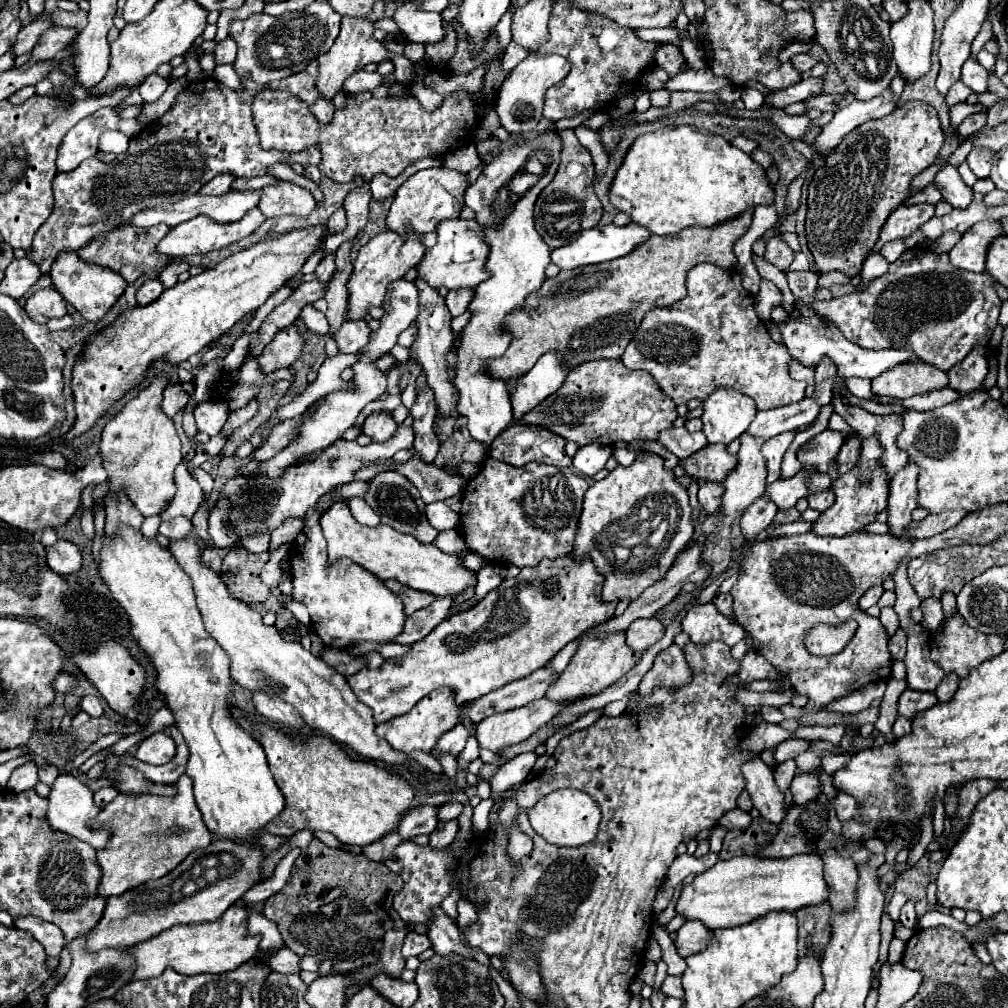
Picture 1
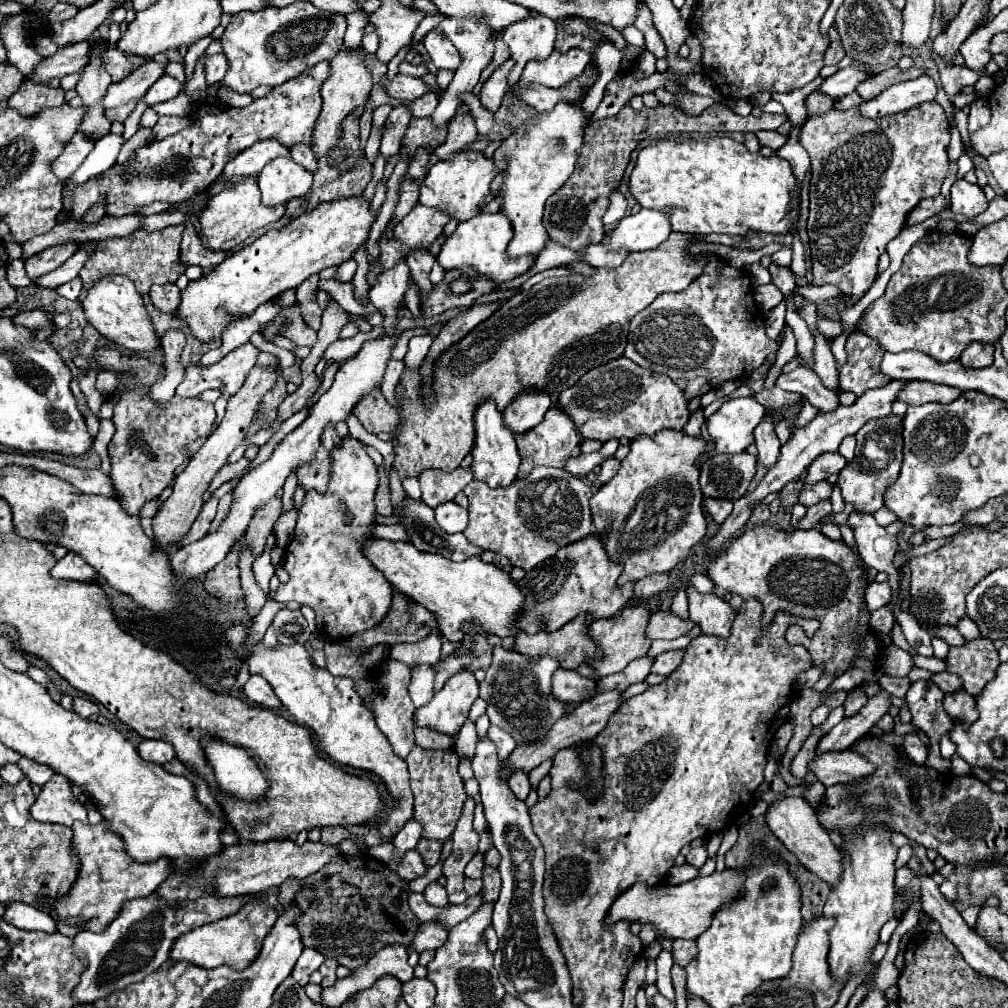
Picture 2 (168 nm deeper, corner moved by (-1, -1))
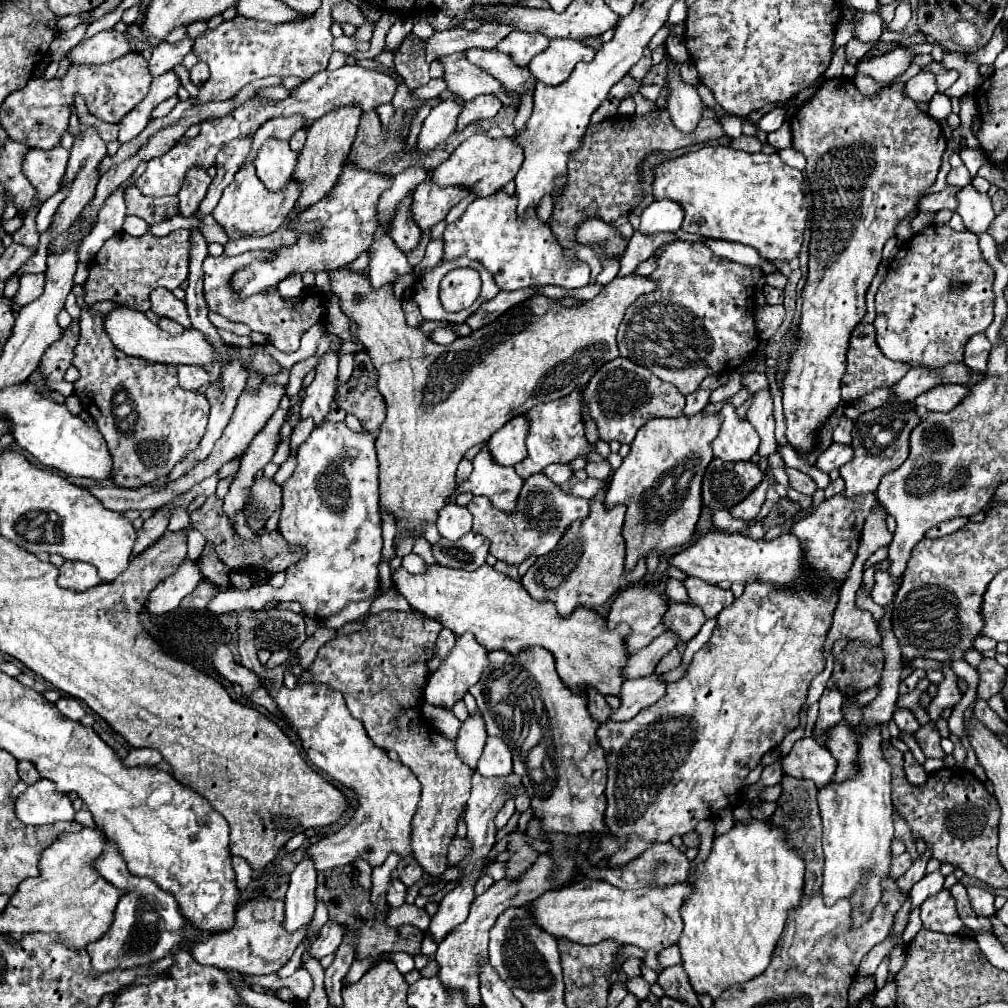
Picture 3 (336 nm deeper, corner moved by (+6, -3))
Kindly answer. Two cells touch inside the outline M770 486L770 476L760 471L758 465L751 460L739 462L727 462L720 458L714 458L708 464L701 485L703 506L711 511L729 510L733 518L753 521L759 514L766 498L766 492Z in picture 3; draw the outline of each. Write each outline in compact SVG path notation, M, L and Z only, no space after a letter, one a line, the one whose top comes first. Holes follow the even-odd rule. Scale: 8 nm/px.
M715 457L708 464L702 480L703 506L711 511L731 511L762 482L764 475L765 472L751 460L727 462Z
M765 474L762 482L757 484L742 502L734 505L731 509L732 517L746 522L754 522L754 518L759 514L764 504L766 492L769 489L768 486L770 486L770 476Z

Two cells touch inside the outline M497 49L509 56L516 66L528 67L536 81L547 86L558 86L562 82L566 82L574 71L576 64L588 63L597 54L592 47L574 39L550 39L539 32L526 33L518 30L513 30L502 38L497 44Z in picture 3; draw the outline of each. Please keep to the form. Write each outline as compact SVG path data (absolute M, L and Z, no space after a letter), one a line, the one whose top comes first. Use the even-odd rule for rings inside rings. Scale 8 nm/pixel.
M513 30L498 42L497 49L509 56L516 66L528 67L536 55L548 48L550 40L539 32L526 33Z
M556 38L550 40L546 50L536 55L528 64L528 69L536 81L547 86L558 86L568 80L576 64L588 63L597 54L574 39Z

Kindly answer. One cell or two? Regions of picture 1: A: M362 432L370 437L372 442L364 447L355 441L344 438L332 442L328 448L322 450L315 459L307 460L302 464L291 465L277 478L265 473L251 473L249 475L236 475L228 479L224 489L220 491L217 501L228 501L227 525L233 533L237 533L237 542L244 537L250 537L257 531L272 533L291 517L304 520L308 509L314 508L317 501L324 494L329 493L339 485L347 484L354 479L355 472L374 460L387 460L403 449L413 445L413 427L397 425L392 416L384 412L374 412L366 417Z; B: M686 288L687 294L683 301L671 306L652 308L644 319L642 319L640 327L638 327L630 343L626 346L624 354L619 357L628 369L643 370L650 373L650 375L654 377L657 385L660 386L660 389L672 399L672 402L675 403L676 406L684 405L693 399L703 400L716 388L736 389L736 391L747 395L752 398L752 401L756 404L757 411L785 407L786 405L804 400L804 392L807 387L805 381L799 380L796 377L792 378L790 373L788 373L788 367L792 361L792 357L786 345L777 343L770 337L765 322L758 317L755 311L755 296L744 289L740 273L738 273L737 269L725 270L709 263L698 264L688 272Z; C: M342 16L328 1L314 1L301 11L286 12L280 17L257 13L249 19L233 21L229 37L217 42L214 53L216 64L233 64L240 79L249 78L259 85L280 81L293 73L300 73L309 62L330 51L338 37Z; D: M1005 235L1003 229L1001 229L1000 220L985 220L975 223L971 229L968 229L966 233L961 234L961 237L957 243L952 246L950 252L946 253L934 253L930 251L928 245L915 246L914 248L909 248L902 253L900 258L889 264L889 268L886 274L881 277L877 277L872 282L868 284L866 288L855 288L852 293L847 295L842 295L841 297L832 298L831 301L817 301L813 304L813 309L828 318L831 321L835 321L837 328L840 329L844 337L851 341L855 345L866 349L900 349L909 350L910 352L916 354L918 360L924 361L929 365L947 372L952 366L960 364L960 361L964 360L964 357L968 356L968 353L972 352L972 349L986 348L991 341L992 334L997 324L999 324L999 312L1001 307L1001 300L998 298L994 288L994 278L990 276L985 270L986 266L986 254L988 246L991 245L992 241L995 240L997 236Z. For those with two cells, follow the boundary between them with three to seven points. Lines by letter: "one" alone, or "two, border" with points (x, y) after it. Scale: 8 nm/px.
A: two, border (398, 425), (386, 440), (372, 442)
B: one
C: two, border (229, 35), (236, 44), (233, 64)
D: two, border (948, 252), (949, 262), (957, 268), (972, 272), (985, 270)

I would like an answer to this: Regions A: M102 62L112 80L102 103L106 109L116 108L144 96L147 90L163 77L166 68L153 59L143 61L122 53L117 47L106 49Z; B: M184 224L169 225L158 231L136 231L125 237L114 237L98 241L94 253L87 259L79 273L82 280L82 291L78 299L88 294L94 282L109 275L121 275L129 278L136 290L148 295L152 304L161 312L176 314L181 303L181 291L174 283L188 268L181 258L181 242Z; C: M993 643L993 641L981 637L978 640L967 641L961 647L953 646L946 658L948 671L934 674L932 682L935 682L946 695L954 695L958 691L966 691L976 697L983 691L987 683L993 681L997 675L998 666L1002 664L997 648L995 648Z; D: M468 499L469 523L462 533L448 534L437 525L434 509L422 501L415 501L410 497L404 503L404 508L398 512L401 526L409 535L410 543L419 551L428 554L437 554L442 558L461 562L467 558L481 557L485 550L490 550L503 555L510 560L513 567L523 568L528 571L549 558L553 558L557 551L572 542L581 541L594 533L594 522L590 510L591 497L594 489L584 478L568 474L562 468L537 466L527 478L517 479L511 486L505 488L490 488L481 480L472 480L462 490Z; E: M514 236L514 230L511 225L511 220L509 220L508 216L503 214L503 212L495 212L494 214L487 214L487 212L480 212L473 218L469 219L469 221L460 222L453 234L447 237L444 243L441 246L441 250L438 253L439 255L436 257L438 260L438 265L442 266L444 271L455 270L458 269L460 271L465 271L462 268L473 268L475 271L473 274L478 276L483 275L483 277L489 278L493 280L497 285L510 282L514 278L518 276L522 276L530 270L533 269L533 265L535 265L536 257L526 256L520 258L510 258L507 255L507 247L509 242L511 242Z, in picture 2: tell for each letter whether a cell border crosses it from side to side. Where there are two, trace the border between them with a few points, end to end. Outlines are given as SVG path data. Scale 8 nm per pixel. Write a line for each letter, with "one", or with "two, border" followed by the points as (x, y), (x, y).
A: two, border (143, 61), (140, 66), (122, 80), (112, 83)
B: two, border (173, 283), (155, 284), (148, 291), (148, 294)
C: two, border (948, 671), (954, 673), (960, 679), (964, 690)
D: two, border (462, 532), (472, 543), (484, 550)
E: one

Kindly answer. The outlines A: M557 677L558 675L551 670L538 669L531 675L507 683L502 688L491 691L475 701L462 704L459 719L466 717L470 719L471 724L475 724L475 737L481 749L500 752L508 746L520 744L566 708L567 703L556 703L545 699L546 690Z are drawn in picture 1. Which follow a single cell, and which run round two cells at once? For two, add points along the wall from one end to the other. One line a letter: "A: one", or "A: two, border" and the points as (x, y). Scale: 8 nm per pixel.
A: two, border (544, 698), (540, 697), (530, 700), (521, 706), (494, 712), (475, 724)

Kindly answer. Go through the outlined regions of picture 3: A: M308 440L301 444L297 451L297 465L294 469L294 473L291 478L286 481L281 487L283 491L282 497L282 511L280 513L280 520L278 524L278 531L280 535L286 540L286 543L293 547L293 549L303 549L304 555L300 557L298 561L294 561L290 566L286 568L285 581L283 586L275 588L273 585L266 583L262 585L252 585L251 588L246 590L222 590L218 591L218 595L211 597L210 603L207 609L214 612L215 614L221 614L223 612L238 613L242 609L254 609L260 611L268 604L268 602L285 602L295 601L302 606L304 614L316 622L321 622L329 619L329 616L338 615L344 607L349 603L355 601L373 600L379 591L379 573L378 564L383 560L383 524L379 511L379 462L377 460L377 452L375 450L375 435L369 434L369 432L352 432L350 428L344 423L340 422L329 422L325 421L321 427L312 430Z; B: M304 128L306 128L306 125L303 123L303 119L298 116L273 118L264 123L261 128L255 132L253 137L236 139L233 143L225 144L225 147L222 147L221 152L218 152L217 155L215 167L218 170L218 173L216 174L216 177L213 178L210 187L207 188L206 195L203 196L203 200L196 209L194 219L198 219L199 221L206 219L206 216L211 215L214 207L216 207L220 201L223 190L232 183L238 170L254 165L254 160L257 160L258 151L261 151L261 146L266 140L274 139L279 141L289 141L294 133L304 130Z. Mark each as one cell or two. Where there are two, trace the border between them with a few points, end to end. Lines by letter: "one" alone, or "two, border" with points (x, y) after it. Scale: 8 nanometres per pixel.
A: one
B: two, border (252, 137), (250, 147), (240, 164), (241, 167)

